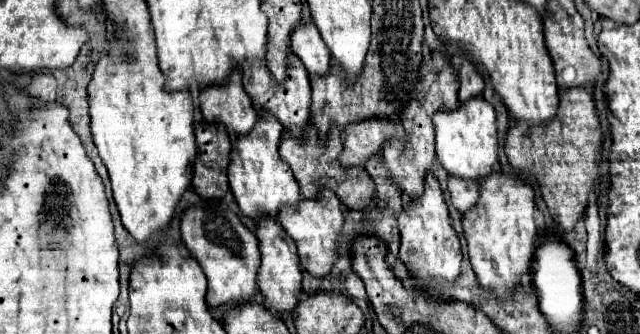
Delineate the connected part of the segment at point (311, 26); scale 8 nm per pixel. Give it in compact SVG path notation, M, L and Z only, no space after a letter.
M313 21L299 23L299 27L295 27L295 31L291 33L291 51L303 61L309 73L327 73L331 53L327 51L327 45L323 43L319 29Z

